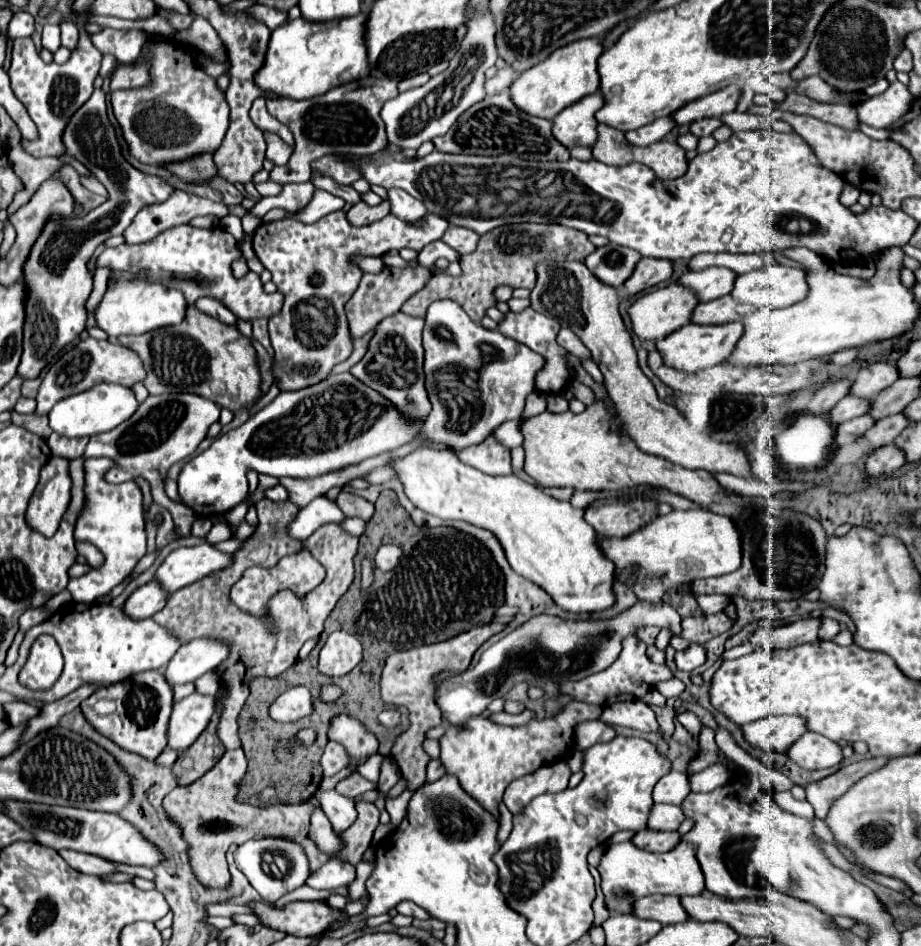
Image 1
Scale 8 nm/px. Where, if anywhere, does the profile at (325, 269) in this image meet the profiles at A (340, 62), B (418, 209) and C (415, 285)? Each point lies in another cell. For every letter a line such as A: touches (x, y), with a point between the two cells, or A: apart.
A: apart
B: touches (408, 223)
C: touches (344, 308)

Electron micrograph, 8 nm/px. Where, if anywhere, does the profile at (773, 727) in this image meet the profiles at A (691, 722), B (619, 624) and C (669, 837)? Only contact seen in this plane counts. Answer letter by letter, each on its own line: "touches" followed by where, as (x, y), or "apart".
A: apart
B: apart
C: apart

